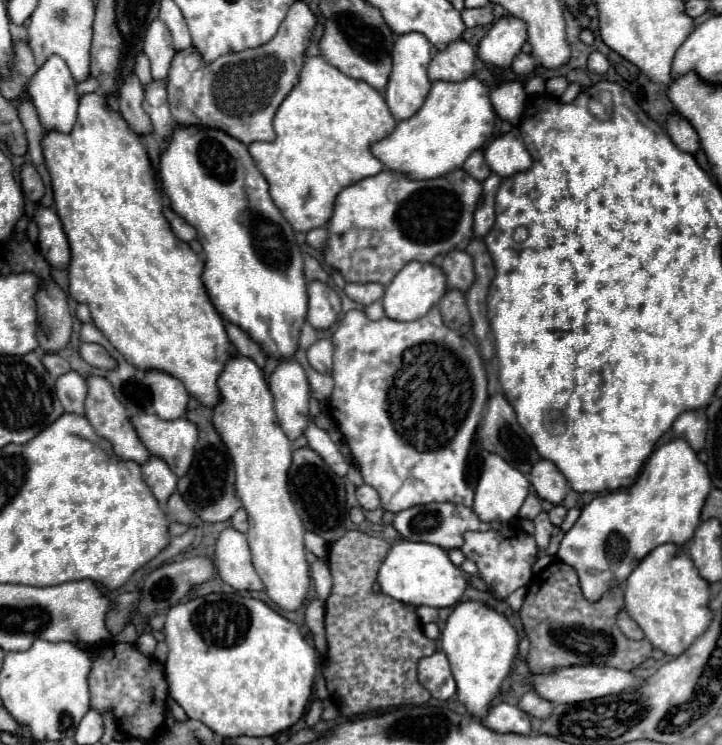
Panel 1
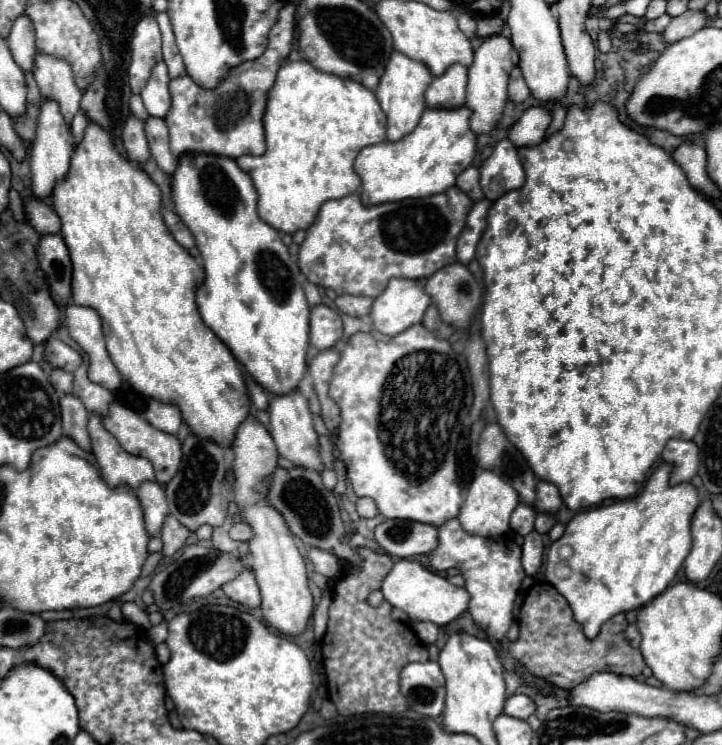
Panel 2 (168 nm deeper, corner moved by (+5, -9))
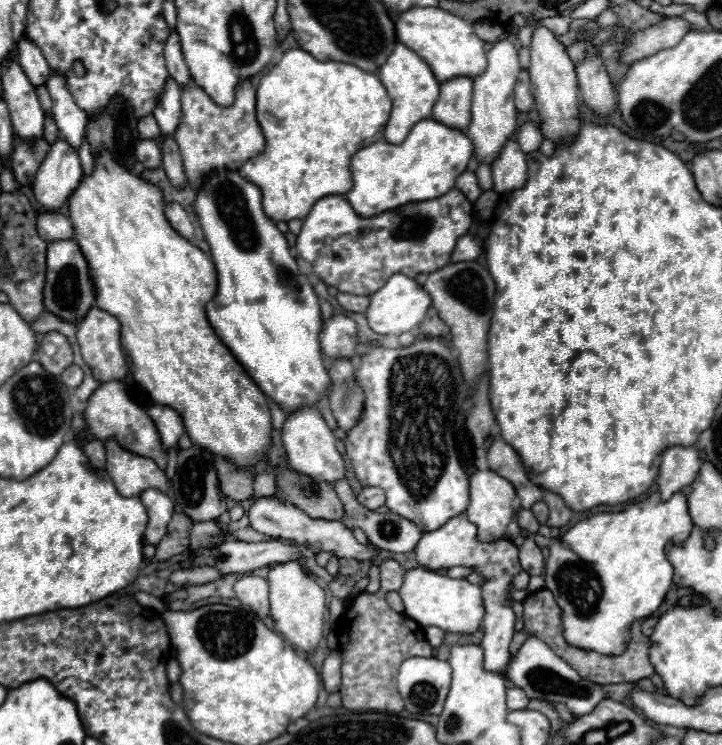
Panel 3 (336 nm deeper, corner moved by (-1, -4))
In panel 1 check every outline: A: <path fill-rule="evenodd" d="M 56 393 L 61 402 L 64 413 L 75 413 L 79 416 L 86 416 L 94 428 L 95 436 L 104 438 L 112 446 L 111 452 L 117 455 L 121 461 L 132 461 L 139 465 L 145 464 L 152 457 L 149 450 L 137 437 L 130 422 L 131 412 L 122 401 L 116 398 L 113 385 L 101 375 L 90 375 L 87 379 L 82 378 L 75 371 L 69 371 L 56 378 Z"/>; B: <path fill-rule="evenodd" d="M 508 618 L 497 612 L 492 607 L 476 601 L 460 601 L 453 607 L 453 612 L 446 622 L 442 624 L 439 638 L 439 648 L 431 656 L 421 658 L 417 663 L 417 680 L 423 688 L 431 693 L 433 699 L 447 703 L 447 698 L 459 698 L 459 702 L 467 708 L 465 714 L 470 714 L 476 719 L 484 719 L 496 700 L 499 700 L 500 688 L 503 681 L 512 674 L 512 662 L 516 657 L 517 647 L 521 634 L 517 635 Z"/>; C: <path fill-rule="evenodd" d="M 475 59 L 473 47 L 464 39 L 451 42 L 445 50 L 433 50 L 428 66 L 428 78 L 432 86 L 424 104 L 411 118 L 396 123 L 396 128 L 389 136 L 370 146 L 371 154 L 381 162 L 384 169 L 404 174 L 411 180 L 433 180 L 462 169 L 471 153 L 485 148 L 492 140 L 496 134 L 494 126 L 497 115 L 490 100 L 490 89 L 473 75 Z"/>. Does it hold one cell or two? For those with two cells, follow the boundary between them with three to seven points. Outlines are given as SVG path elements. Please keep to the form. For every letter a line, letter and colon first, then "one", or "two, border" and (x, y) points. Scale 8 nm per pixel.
A: two, border (86, 379), (87, 392), (83, 402), (84, 414)
B: two, border (438, 648), (446, 655), (448, 660), (455, 683), (455, 697)
C: two, border (473, 76), (471, 75), (467, 79), (460, 81), (438, 79), (432, 83)

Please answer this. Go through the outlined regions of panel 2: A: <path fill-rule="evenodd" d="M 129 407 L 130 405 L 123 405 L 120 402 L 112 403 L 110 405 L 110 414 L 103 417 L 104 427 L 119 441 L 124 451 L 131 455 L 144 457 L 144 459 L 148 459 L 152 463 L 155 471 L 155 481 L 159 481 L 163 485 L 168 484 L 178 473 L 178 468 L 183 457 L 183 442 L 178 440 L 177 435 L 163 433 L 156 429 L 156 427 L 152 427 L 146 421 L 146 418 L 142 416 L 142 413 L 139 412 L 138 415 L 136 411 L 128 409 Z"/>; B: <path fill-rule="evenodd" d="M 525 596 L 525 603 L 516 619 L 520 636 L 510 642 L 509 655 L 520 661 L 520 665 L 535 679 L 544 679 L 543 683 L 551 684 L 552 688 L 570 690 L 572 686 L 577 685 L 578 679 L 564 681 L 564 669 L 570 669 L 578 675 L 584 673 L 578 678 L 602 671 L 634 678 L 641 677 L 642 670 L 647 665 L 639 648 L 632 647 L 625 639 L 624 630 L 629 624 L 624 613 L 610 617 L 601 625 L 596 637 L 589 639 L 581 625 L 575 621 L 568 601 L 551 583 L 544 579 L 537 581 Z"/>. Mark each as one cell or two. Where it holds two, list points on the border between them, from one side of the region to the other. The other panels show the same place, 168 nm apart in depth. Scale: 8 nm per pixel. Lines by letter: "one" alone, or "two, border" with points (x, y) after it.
A: one
B: one

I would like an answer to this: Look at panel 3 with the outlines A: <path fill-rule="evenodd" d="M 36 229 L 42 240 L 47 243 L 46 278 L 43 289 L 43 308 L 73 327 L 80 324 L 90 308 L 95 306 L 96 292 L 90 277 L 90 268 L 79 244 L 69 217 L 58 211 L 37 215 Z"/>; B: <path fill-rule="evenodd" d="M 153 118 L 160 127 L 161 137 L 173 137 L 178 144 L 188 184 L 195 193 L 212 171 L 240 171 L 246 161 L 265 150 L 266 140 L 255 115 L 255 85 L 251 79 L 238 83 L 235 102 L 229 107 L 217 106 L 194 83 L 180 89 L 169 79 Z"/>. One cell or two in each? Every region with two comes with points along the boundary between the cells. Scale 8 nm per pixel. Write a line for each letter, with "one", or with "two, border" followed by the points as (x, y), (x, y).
A: two, border (74, 239), (57, 239), (47, 243)
B: two, border (182, 89), (180, 94), (181, 115), (173, 136)

